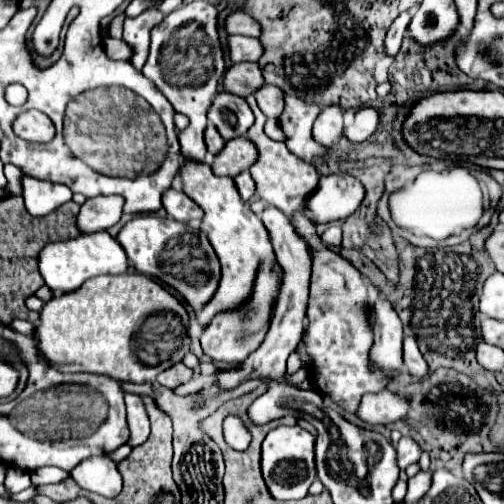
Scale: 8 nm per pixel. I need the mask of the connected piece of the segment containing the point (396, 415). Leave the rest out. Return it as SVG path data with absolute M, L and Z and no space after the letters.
M382 390L376 394L364 394L360 410L356 412L368 424L390 424L408 416L412 404L410 398L402 394L394 394L390 390Z

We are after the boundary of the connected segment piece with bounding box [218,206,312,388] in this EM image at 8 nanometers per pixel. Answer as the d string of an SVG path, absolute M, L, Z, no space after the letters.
M266 206L264 214L262 214L262 222L270 232L276 260L280 262L280 266L284 266L284 282L282 282L282 288L280 288L280 296L278 296L276 308L274 308L274 318L272 318L268 334L266 334L266 340L240 366L224 368L224 372L222 372L220 380L218 380L220 388L234 388L234 386L238 386L238 384L242 384L246 380L258 378L258 376L272 376L278 382L284 382L282 378L286 374L286 360L302 340L302 332L304 332L304 324L306 324L306 302L308 302L312 258L308 254L306 242L294 230L290 218L280 214L280 210L276 210L274 206Z

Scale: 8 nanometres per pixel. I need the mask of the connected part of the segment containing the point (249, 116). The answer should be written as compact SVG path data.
M222 90L216 94L208 110L208 120L218 128L224 140L232 140L248 132L254 122L254 114L244 98Z

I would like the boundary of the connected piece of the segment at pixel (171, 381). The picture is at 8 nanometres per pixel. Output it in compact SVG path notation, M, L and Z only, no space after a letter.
M178 362L178 364L170 366L168 370L164 370L162 374L158 374L156 380L158 380L162 386L166 386L166 388L176 388L176 386L188 382L192 376L194 376L194 370L188 368L188 366L184 366L182 362Z

